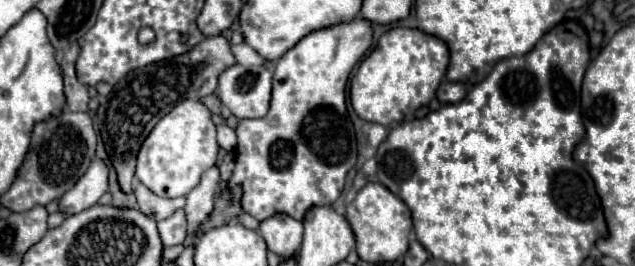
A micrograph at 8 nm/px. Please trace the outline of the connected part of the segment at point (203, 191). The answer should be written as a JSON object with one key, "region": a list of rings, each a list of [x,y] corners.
{"region":[[[211,166],[209,170],[203,172],[201,182],[187,194],[185,214],[187,214],[187,220],[189,220],[189,238],[185,240],[185,246],[189,246],[195,240],[193,236],[195,236],[197,228],[211,214],[211,210],[213,210],[213,196],[215,196],[215,188],[217,188],[219,180],[221,180],[219,168]]]}

